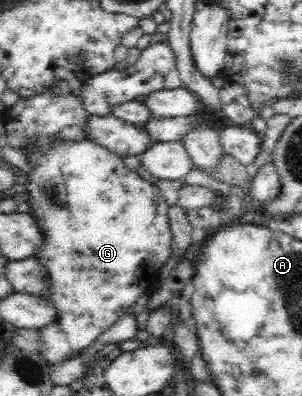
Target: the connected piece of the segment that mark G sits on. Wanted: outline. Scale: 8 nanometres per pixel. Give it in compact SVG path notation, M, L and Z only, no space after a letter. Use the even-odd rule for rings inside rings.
M88 139L82 141L51 141L42 146L30 146L30 150L22 150L24 157L26 157L29 170L24 173L28 180L24 184L27 195L26 202L29 204L28 213L34 216L34 221L38 223L40 231L42 231L42 246L38 252L34 252L32 256L40 261L40 265L47 270L50 278L50 284L46 290L42 290L42 299L46 299L48 303L52 304L54 311L56 311L56 318L38 328L38 352L44 357L44 361L48 363L50 368L67 361L76 356L80 351L84 350L89 344L92 344L98 336L105 330L108 330L122 314L128 312L128 308L136 302L140 294L150 293L154 285L158 282L159 270L168 262L172 252L173 232L170 231L170 223L168 218L169 204L164 200L160 189L152 185L152 183L142 179L138 173L132 172L124 165L123 158L116 153L110 152L107 148L100 146Z

